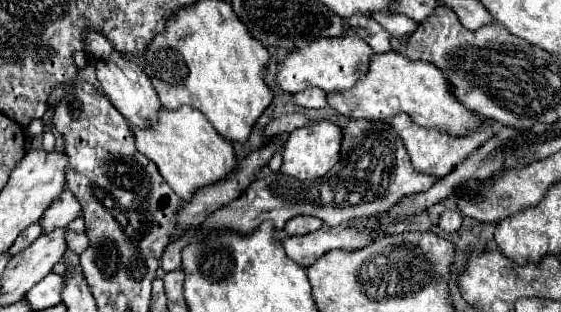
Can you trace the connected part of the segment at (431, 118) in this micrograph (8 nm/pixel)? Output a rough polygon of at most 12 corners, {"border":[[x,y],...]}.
{"border":[[396,52],[328,106],[348,118],[406,112],[420,126],[468,134],[480,116],[442,72]]}

